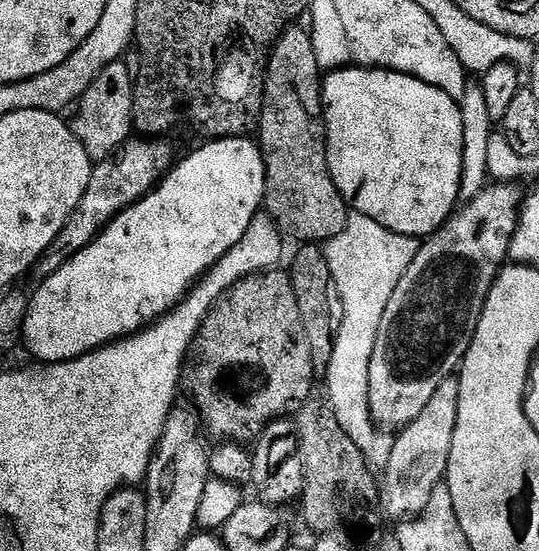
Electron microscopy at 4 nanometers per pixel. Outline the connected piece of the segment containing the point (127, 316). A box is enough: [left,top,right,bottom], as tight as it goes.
[23,137,265,363]

